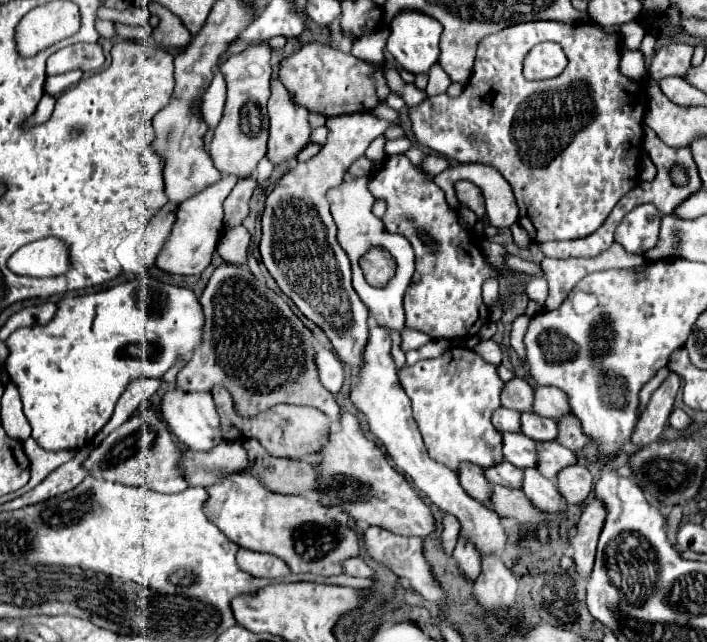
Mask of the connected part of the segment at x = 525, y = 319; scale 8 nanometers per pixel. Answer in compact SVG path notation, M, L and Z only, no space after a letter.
M521 315L515 322L513 322L513 330L510 334L510 344L515 348L515 352L519 354L521 362L525 364L525 346L523 346L523 338L525 338L525 332L527 332L527 326L531 322L531 316Z

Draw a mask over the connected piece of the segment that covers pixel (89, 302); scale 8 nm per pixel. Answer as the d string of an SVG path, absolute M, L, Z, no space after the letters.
M137 278L99 292L65 296L57 302L53 320L43 326L15 330L7 338L11 354L5 368L21 394L23 412L31 424L33 440L49 452L77 450L91 444L93 436L111 418L115 402L129 382L145 376L161 378L181 358L189 360L193 350L201 344L203 322L203 308L193 290L163 284L155 278Z

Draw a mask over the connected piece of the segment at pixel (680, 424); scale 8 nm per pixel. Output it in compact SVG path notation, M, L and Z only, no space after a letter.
M673 410L671 416L669 416L669 424L675 428L675 430L687 430L691 426L691 418L687 416L685 410Z

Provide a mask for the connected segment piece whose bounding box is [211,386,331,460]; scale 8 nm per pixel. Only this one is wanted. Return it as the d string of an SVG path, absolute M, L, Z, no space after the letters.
M215 386L211 390L211 394L213 394L215 406L217 406L217 414L221 418L221 430L223 430L225 440L255 438L261 442L261 446L271 456L277 456L277 458L291 458L293 460L293 458L301 458L301 456L319 452L323 448L323 444L327 442L327 434L331 432L329 430L329 418L323 412L319 412L317 408L279 404L279 406L275 406L263 414L245 418L245 416L239 416L235 412L233 402L231 402L231 394L225 388Z

